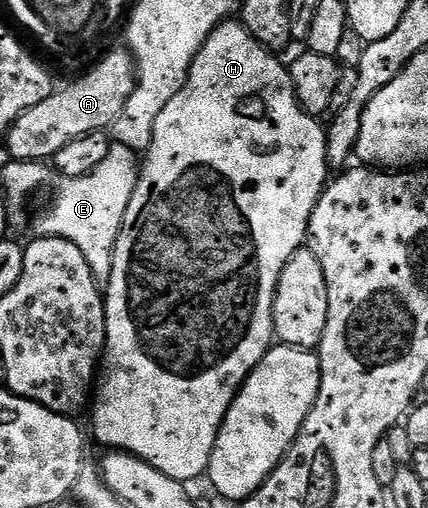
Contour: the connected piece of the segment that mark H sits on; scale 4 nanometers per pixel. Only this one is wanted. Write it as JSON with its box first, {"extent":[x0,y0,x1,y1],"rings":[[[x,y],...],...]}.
{"extent":[90,21,330,485],"rings":[[[225,21],[212,30],[196,54],[184,88],[172,98],[166,109],[162,109],[162,113],[158,113],[158,121],[154,121],[152,144],[143,156],[140,180],[134,189],[134,197],[130,197],[130,205],[126,209],[126,217],[122,221],[122,229],[112,254],[112,272],[104,295],[108,342],[104,345],[98,386],[90,407],[92,435],[106,447],[104,449],[128,452],[148,462],[159,473],[185,485],[207,472],[216,438],[230,405],[239,395],[248,374],[264,360],[273,346],[272,306],[280,274],[293,253],[305,246],[308,222],[330,179],[325,128],[301,109],[292,78],[288,76],[288,68],[276,59],[279,58],[273,52],[267,51],[262,44],[254,41],[254,37],[250,37],[248,30],[239,21]]]}

